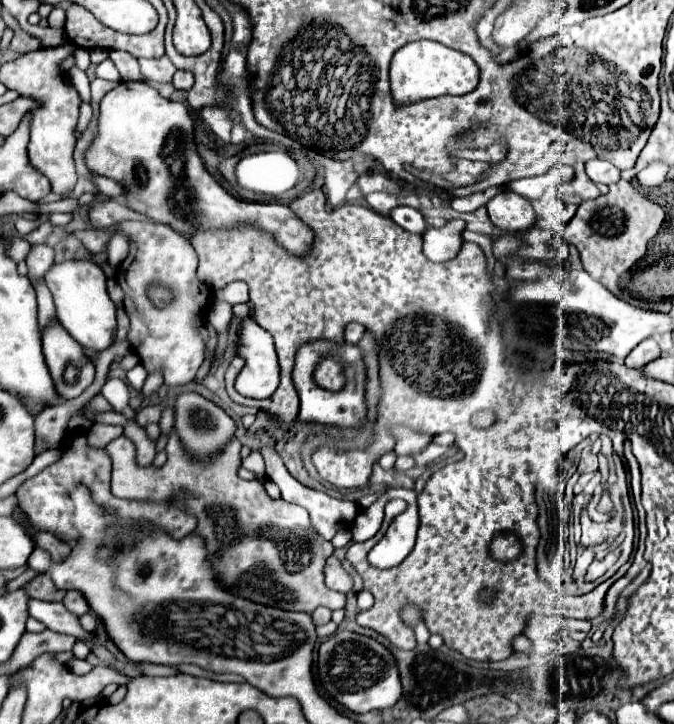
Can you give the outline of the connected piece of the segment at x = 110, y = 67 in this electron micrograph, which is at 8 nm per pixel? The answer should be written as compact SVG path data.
M110 59L102 61L102 63L96 67L95 73L96 77L100 77L100 79L108 79L108 81L120 81L120 73L118 73L116 65L114 65Z

